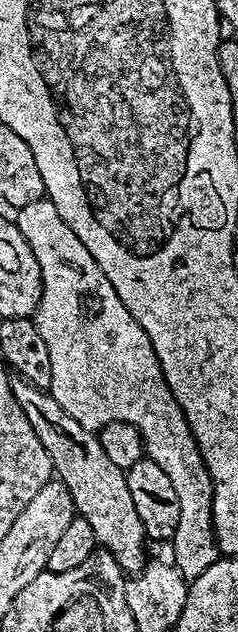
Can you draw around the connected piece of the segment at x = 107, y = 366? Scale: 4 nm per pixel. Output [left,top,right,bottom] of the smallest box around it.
[16,197,219,580]

